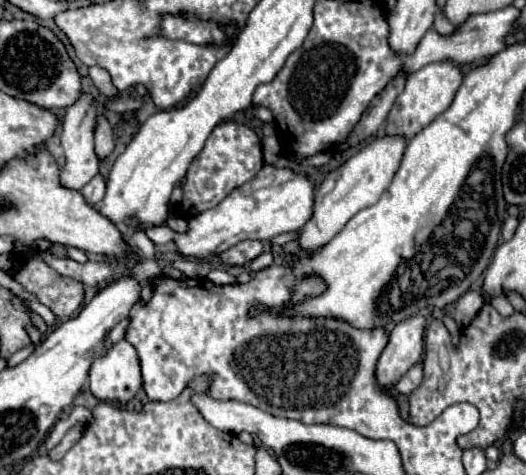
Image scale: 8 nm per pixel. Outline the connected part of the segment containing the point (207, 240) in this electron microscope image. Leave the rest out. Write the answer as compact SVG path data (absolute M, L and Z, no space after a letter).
M264 166L256 178L230 192L218 206L200 212L188 220L188 228L174 236L178 252L186 258L208 258L218 256L242 240L270 240L284 232L300 230L312 216L314 206L314 184L288 168Z

